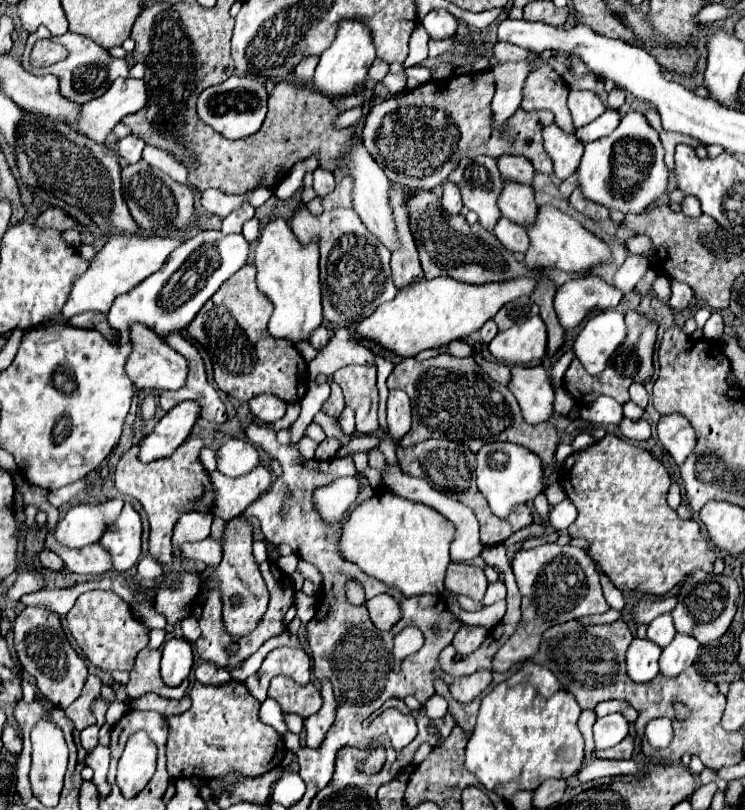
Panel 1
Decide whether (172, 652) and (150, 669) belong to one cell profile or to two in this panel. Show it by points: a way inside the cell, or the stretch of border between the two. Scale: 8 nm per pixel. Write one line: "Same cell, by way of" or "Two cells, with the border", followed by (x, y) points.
Two cells, with the border (161, 649), (160, 670), (162, 680), (164, 681), (164, 684), (166, 684), (166, 686), (181, 686), (187, 678), (192, 676)

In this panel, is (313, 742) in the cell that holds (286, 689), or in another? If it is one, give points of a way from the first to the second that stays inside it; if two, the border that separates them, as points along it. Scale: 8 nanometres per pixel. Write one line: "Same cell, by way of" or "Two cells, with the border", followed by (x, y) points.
Two cells, with the border (304, 719), (309, 718), (312, 714), (317, 714), (322, 707), (323, 698), (318, 682)

